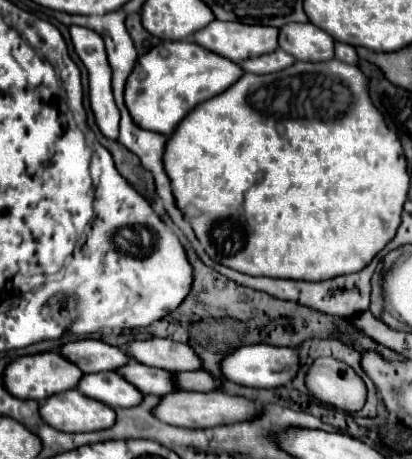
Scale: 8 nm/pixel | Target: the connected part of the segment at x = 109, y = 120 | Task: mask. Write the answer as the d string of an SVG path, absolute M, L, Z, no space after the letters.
M70 26L70 38L74 44L74 52L78 54L78 58L82 60L82 64L88 70L88 92L90 92L90 108L94 112L94 120L96 126L100 128L100 132L110 138L116 140L118 138L118 122L120 122L120 114L118 108L114 104L112 98L112 86L110 86L110 66L106 62L106 50L104 50L104 42L98 34L94 34L94 30L90 28L82 28L82 26Z

